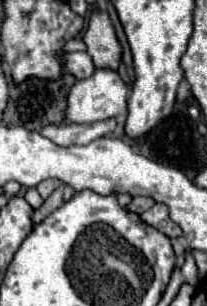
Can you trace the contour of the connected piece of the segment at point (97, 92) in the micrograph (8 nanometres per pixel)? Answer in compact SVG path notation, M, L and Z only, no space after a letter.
M97 69L89 79L77 81L67 97L67 115L65 123L95 123L105 119L115 119L127 115L127 95L129 87L121 75L113 69Z

